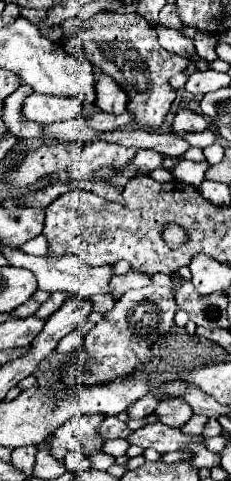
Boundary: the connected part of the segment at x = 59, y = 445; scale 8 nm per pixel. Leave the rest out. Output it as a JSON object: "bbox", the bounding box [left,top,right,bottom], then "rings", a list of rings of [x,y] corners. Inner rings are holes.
{"bbox":[47,415,105,461],"rings":[[[79,415],[63,423],[63,427],[59,427],[59,431],[55,431],[55,435],[47,439],[51,455],[57,461],[63,461],[65,455],[71,451],[83,455],[93,455],[101,451],[105,441],[99,437],[97,427],[103,419],[103,415]]]}

